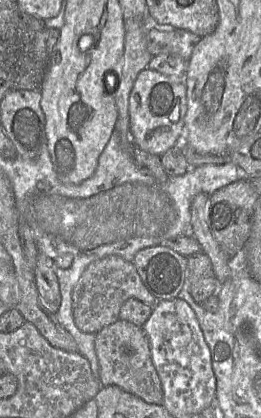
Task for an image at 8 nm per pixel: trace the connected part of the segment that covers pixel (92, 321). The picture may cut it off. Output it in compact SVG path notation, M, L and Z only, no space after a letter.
M117 255L94 261L84 270L72 291L75 325L84 333L96 334L119 319L120 308L129 298L137 299L150 307L159 301L144 285L133 262Z

